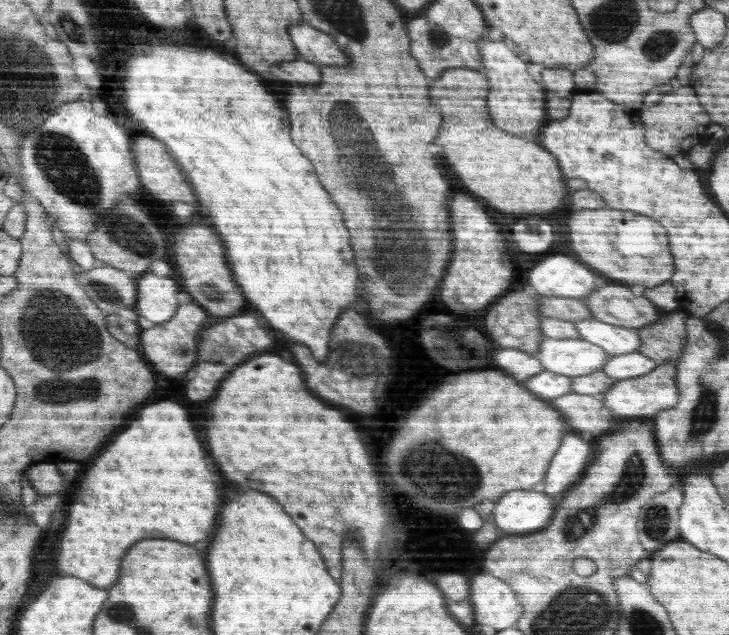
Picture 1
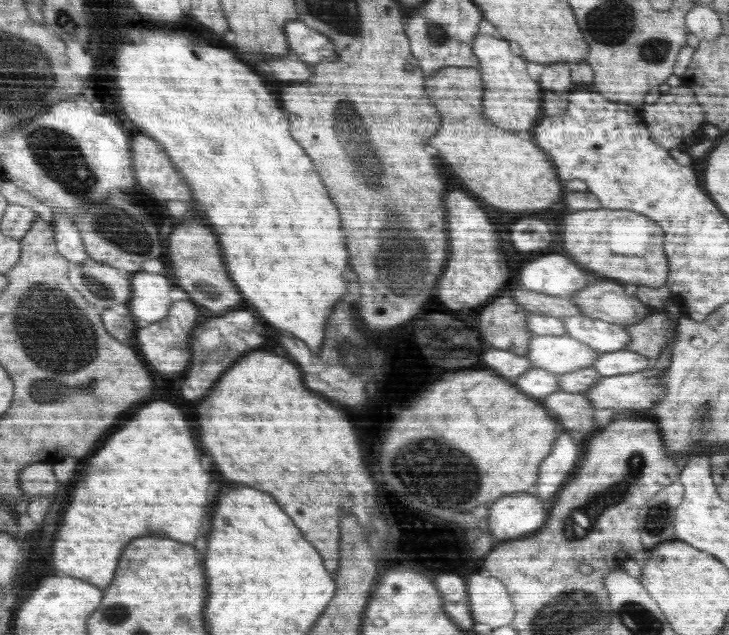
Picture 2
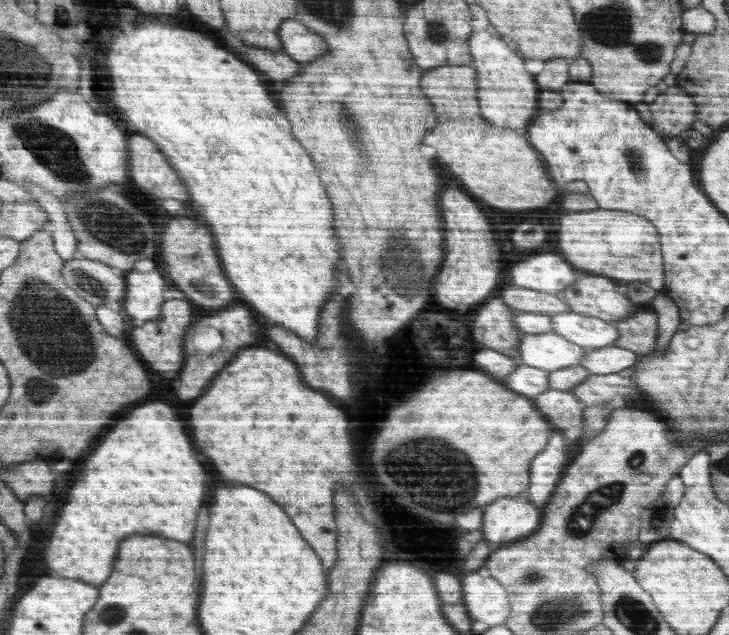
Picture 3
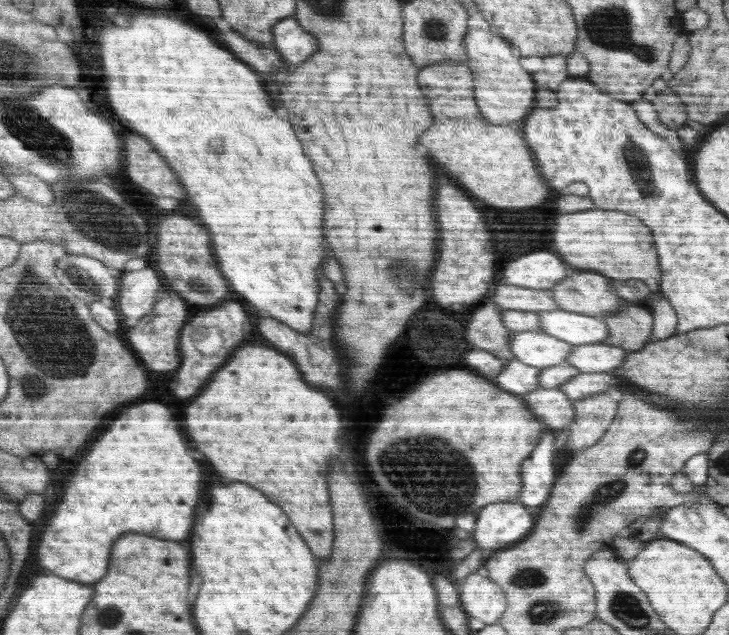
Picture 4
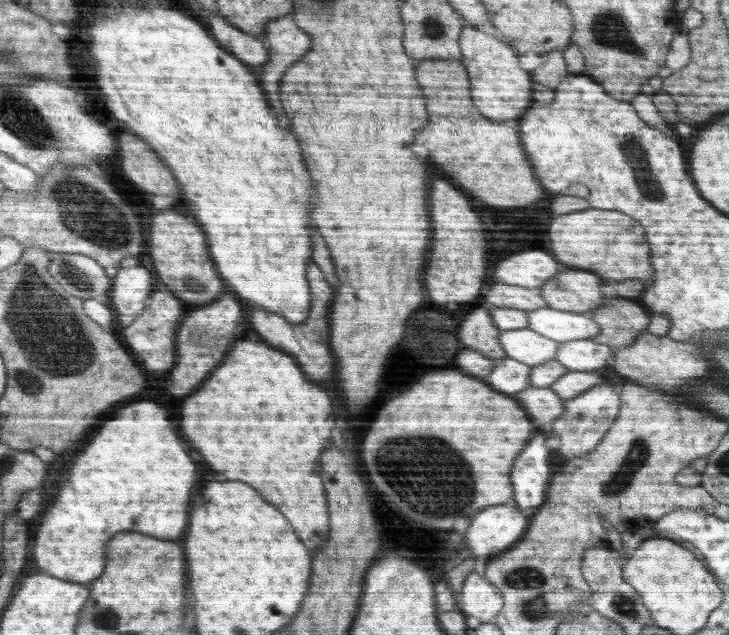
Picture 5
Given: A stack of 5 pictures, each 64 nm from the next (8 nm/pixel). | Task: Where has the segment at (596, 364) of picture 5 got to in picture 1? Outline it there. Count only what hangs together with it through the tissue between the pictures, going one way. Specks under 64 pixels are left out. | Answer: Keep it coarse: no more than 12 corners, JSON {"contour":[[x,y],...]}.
{"contour":[[640,354],[612,355],[601,371],[614,379],[650,372],[657,362]]}

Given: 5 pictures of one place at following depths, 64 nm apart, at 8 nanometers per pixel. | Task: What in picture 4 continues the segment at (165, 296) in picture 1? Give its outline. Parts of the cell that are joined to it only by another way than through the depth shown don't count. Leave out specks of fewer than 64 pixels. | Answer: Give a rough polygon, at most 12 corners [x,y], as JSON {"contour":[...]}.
{"contour":[[157,270],[117,273],[115,307],[136,326],[151,313],[162,286]]}

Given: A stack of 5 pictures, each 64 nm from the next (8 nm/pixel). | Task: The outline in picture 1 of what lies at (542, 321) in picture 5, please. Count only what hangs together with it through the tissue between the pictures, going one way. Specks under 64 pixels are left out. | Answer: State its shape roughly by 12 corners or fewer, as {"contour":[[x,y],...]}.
{"contour":[[574,321],[579,338],[608,354],[636,352],[636,329]]}

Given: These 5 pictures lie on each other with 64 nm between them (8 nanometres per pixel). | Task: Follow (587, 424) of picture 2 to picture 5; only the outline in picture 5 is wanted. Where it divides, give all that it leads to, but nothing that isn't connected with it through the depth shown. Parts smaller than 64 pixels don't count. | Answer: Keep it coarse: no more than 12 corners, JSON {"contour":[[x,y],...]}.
{"contour":[[528,387],[515,397],[540,430],[565,411],[550,387]]}

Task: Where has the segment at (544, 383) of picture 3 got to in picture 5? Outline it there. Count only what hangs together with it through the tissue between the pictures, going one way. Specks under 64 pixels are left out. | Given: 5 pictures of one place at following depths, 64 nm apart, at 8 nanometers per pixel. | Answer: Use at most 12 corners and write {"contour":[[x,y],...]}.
{"contour":[[504,357],[483,381],[498,392],[532,387],[531,366]]}

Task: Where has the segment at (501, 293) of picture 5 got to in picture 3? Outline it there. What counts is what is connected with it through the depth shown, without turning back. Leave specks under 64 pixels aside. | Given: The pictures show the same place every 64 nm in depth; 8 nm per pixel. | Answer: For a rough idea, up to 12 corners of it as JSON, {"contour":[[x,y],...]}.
{"contour":[[508,284],[498,296],[522,312],[553,315],[571,311],[556,292]]}

